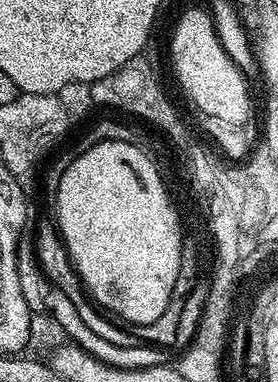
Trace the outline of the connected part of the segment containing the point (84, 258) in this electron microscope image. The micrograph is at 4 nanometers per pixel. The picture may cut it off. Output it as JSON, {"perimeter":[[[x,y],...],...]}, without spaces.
{"perimeter":[[[103,141],[86,153],[76,154],[67,170],[63,170],[55,209],[55,223],[85,291],[106,312],[124,323],[155,322],[167,310],[180,272],[182,221],[162,172],[154,170],[150,160],[145,160],[143,150],[137,144]]]}

